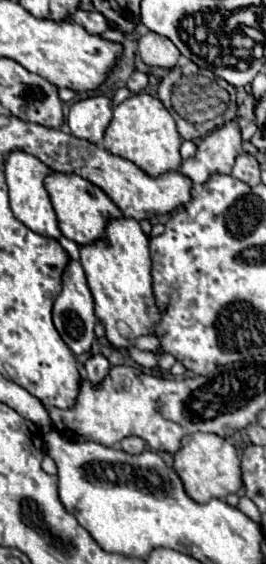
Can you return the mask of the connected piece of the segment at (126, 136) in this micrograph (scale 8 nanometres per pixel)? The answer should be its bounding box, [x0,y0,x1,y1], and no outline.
[104,93,182,177]

